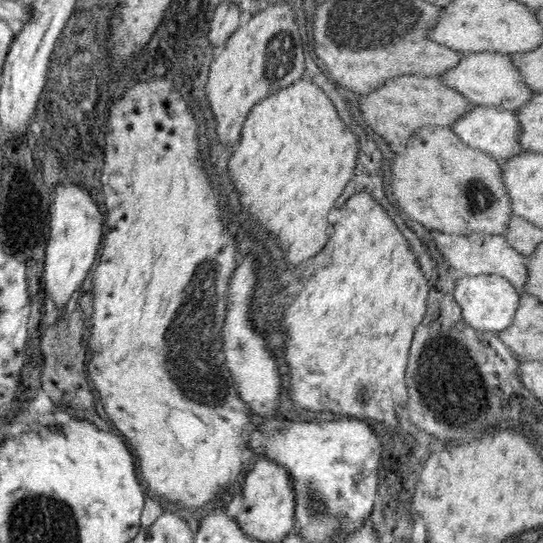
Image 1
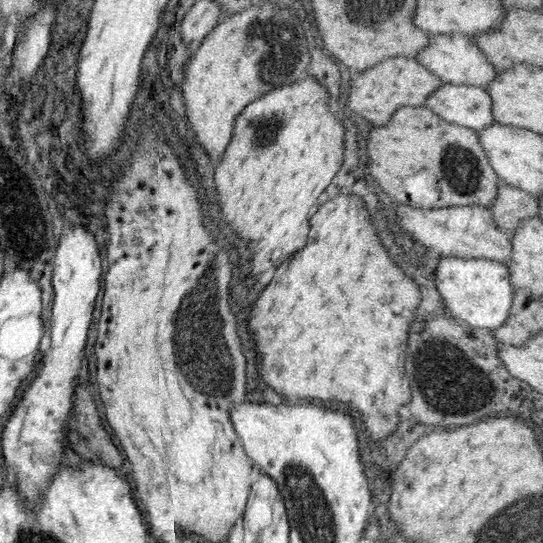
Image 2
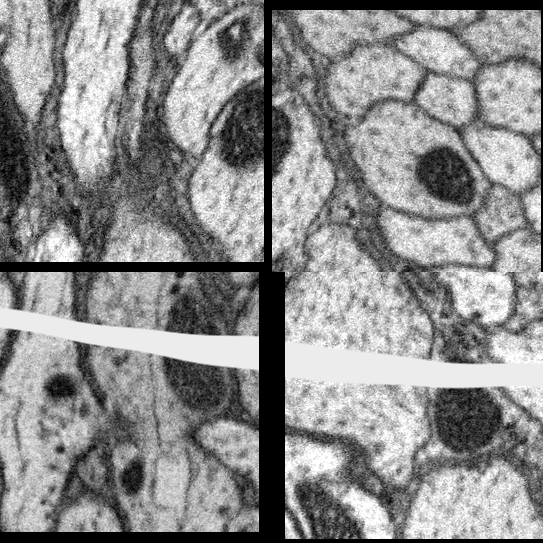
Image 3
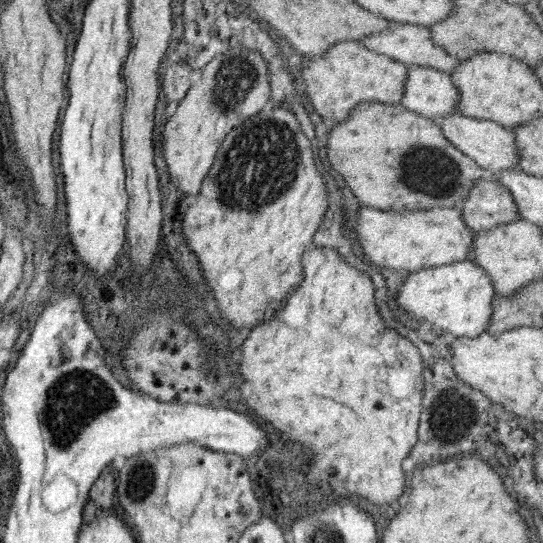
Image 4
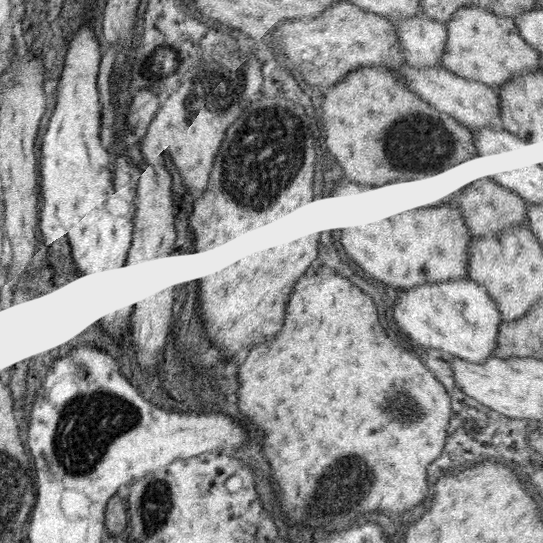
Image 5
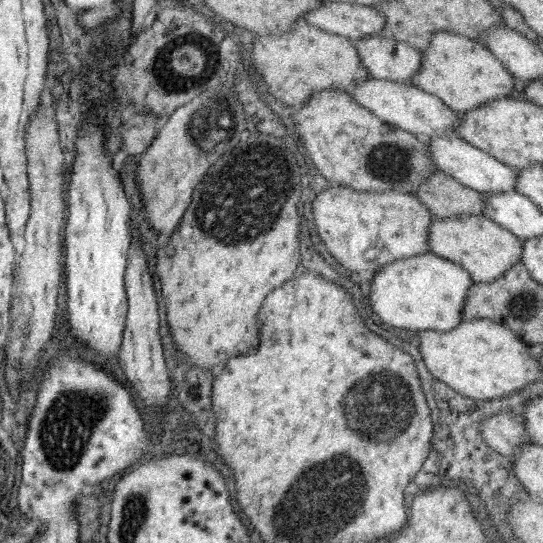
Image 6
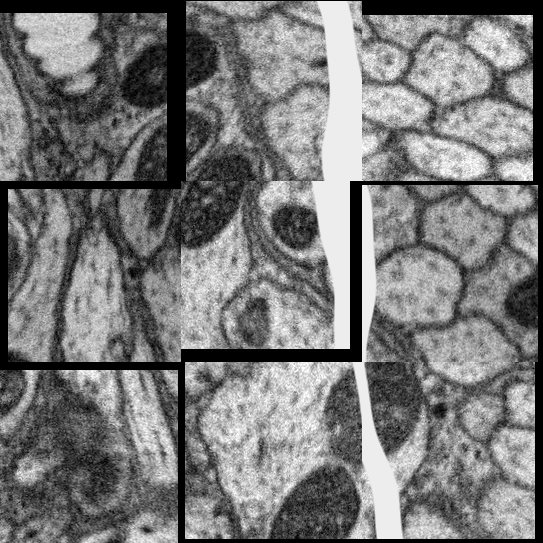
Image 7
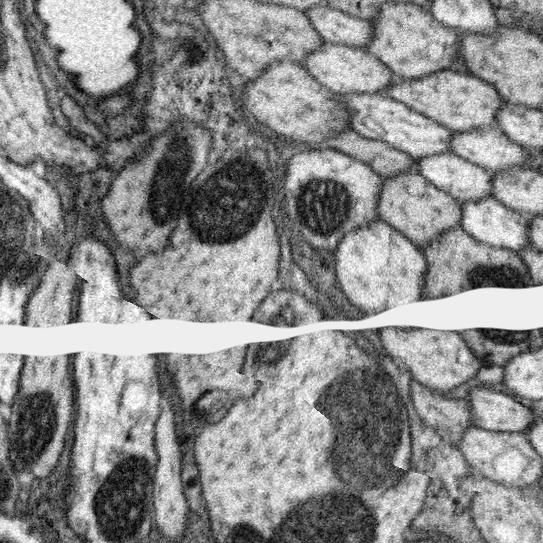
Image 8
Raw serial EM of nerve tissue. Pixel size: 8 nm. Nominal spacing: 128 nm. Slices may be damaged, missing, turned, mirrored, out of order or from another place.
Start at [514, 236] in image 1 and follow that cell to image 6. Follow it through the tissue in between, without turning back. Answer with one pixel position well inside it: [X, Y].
[446, 199]

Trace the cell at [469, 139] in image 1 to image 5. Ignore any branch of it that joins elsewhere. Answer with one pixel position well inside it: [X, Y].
[423, 41]

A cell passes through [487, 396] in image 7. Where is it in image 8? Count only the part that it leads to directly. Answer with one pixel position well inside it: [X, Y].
[451, 417]

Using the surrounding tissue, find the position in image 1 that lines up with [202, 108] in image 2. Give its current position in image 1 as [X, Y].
[207, 123]

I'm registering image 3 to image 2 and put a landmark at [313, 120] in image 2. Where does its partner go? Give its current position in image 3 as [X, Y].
[310, 120]

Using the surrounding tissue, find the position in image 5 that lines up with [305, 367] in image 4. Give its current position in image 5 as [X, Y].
[317, 366]

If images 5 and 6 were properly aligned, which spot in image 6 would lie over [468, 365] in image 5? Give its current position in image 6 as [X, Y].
[450, 340]

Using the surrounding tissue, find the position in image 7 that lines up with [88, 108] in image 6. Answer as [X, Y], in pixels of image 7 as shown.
[60, 126]

